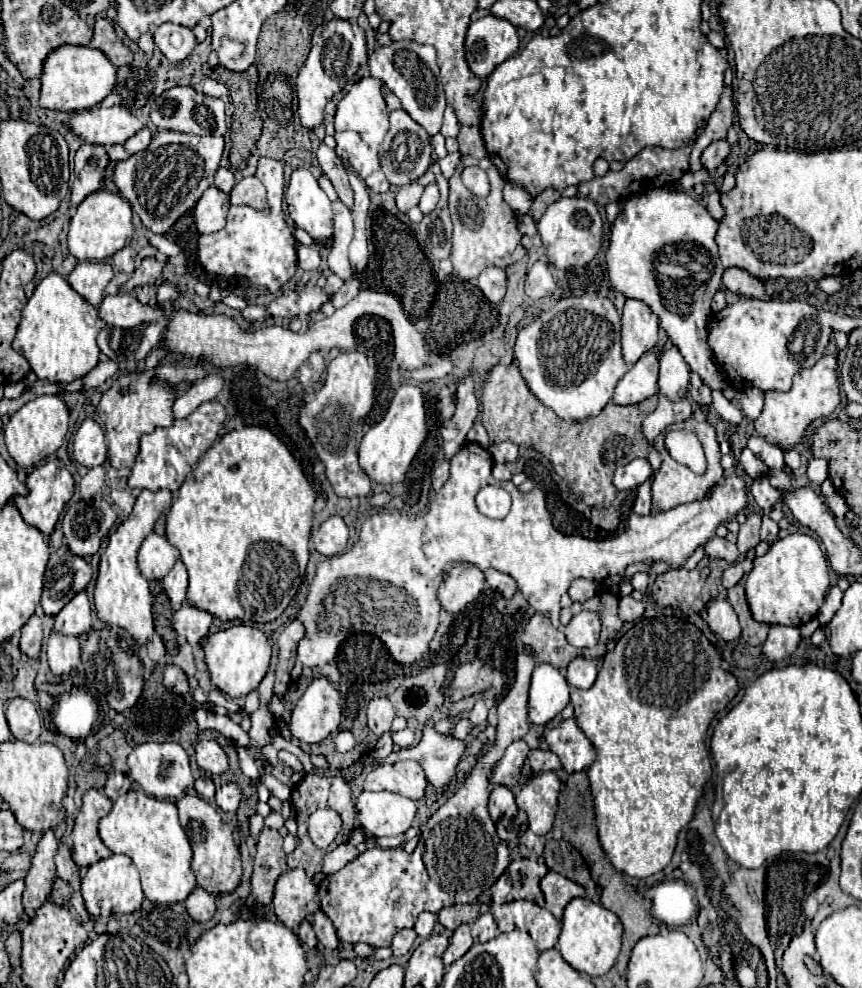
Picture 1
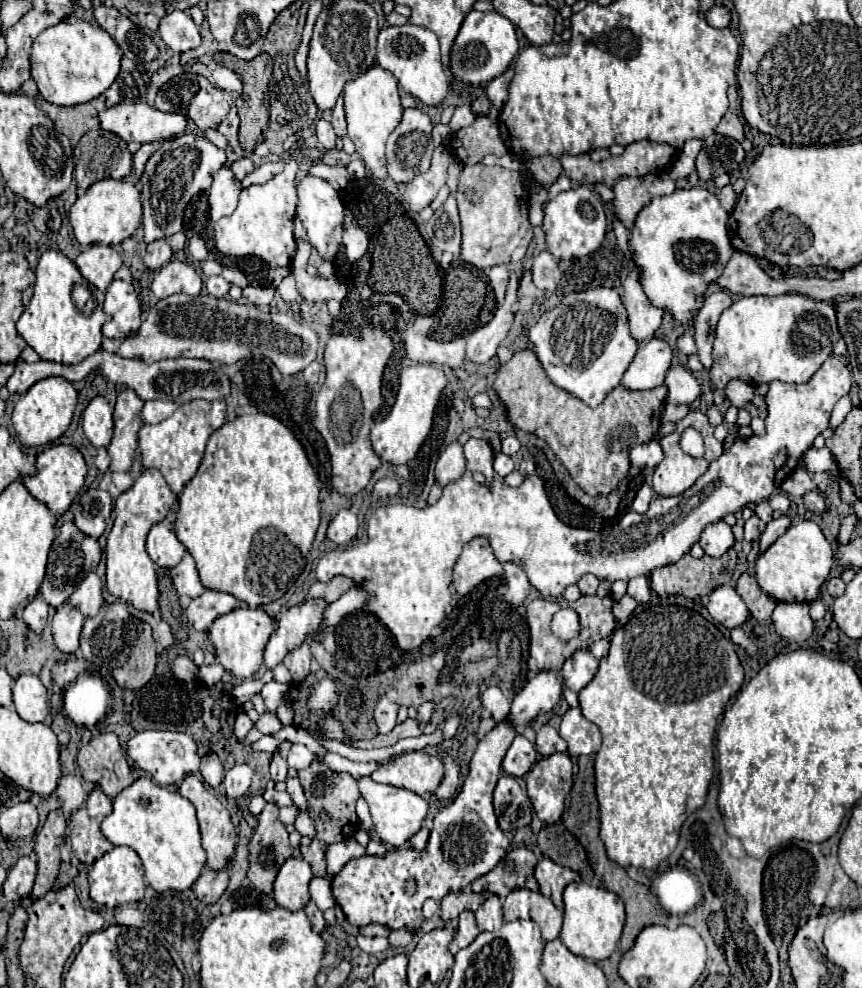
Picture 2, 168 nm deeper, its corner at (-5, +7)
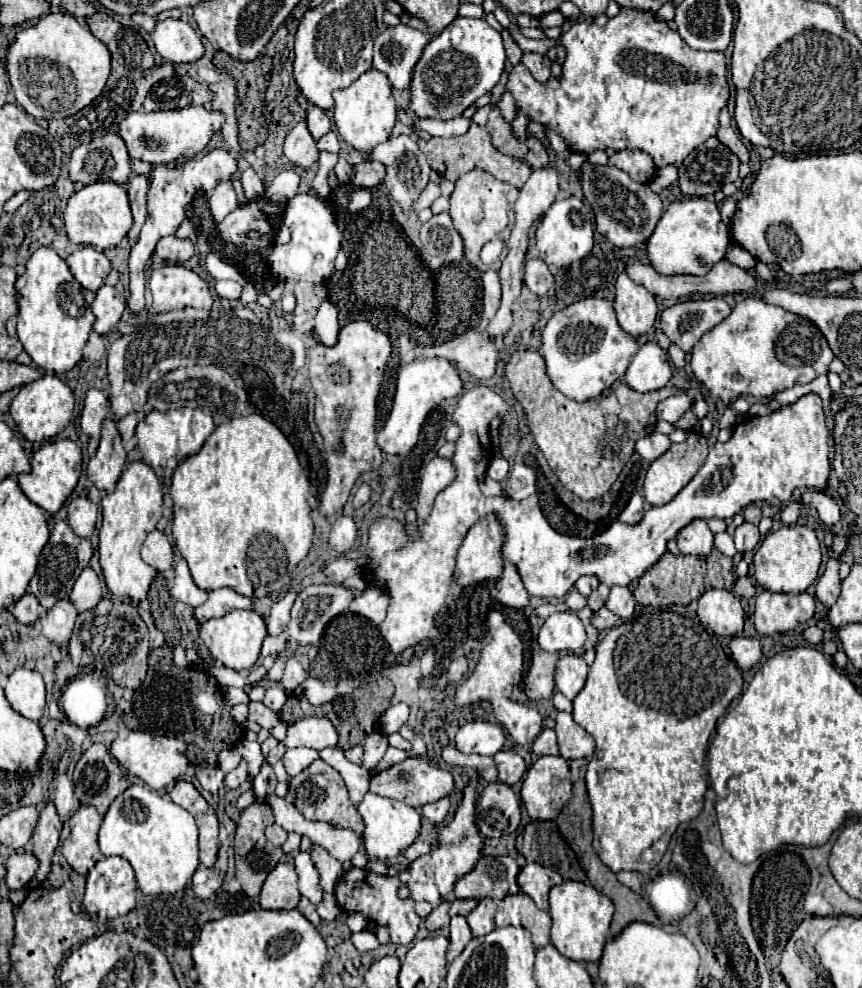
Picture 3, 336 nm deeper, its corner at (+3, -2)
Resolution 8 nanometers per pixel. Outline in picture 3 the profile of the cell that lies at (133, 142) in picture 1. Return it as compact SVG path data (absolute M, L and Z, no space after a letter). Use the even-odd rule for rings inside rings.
M132 176L130 186L128 186L128 198L130 198L130 208L134 214L134 226L128 232L128 238L132 242L138 240L138 234L142 230L142 224L146 220L146 192L148 192L148 178L146 176Z

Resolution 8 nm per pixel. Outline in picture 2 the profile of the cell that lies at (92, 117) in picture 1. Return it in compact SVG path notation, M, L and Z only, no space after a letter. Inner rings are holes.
M116 103L98 111L98 121L104 131L138 143L176 137L186 127L184 115L162 113L146 103Z

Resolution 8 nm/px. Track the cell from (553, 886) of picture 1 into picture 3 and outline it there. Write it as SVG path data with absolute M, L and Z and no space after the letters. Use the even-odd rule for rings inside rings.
M526 864L518 874L518 886L524 894L528 894L538 908L548 910L548 892L552 886L560 884L562 878L558 872L544 868L540 864Z

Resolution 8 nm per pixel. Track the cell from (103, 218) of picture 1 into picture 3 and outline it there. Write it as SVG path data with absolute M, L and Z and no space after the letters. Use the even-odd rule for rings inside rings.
M94 182L94 184L82 186L78 192L74 192L68 198L68 204L64 210L64 222L66 222L68 238L74 244L94 246L98 250L118 246L120 240L132 228L132 214L130 214L128 194L124 186L116 182Z

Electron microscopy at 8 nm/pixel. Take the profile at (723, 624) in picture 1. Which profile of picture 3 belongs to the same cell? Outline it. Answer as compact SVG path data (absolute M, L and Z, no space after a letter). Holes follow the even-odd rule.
M706 590L698 598L698 618L718 636L740 636L744 630L744 608L740 598L728 590Z

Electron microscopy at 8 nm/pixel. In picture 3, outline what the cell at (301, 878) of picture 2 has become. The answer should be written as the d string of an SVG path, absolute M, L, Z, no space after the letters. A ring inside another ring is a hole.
M278 862L262 886L260 906L268 910L292 910L298 906L298 900L300 892L294 864Z

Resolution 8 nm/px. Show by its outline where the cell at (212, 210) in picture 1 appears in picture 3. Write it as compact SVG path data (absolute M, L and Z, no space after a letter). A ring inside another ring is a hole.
M220 182L216 186L216 190L210 194L210 210L216 222L222 222L232 210L238 208L238 200L236 200L236 192L232 182Z

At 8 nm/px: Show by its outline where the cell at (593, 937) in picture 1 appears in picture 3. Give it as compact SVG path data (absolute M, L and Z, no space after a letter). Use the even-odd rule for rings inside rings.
M568 880L554 890L550 890L550 916L552 916L552 930L550 940L558 948L558 952L576 962L596 962L602 956L604 944L608 940L610 920L614 914L612 900L592 888L586 882Z

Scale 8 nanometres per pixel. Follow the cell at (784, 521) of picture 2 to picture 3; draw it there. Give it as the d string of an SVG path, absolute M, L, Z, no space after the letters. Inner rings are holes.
M802 500L788 502L788 504L786 504L786 508L780 512L782 522L784 522L784 524L792 524L792 522L796 522L796 518L798 518L798 516L800 516L800 512L802 512L802 508L804 508L804 502L802 502Z

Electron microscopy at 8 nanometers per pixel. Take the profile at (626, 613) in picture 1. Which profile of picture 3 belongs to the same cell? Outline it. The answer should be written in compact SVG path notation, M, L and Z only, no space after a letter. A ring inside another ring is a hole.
M600 608L598 612L592 614L592 626L596 630L610 630L612 626L616 626L618 622L618 616L612 614L608 608Z

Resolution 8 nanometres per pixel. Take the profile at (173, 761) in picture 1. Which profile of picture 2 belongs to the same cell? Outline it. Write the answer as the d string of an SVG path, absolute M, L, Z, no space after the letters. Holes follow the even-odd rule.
M140 731L128 741L128 757L136 767L150 773L152 779L162 785L180 785L186 775L196 775L200 769L200 757L196 753L196 743L186 733L174 731Z

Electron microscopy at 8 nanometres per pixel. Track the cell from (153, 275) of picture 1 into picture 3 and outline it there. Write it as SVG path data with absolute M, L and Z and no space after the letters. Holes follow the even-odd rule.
M170 234L166 238L160 238L154 254L168 264L182 264L188 258L194 256L194 244L190 238L178 238L176 234Z

